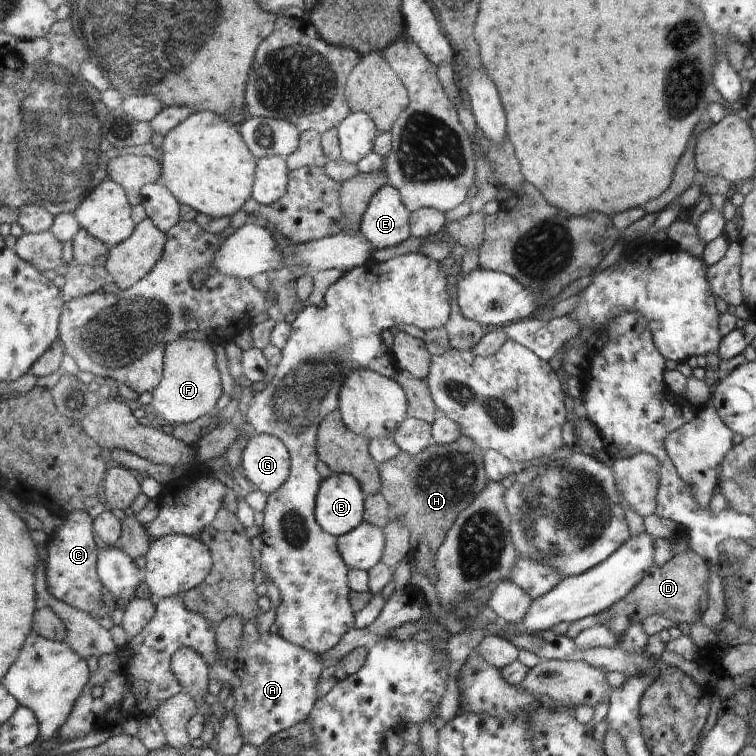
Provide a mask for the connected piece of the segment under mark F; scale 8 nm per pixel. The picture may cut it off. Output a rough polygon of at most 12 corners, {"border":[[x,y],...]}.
{"border":[[209,340],[167,346],[151,405],[169,424],[214,412],[224,396]]}

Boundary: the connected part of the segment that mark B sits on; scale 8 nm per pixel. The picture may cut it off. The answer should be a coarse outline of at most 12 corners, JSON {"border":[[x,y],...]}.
{"border":[[354,476],[320,486],[320,518],[339,538],[363,523],[366,494]]}

